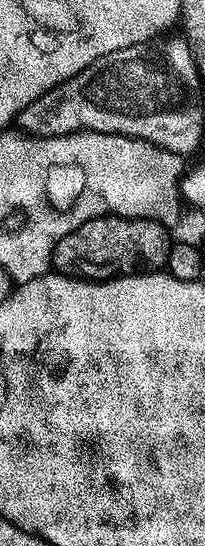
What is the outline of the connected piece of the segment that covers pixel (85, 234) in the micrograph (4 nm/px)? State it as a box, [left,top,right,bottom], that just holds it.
[52,215,171,279]

